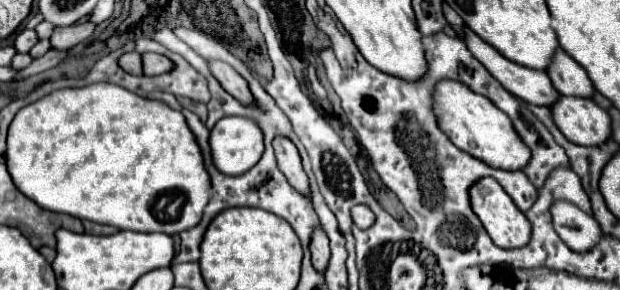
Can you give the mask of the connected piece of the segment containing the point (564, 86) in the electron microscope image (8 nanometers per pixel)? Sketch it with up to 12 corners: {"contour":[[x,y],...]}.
{"contour":[[558,48],[546,68],[564,96],[590,98],[594,86],[580,64]]}

